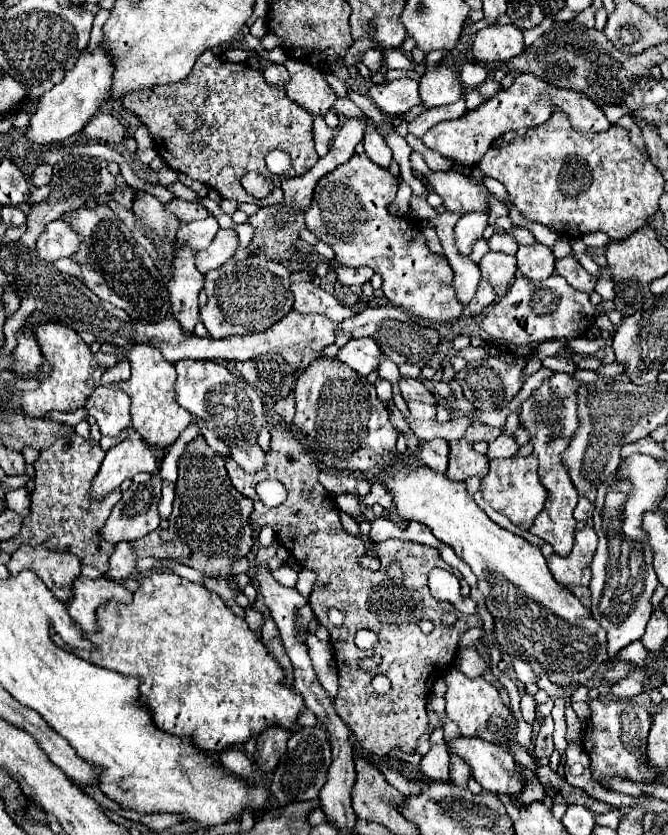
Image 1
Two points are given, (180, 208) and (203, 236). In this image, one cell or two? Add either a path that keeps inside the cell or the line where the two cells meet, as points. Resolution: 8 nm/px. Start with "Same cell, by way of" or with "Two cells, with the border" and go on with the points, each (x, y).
Two cells, with the border (180, 223), (189, 223), (197, 220), (205, 220), (205, 218), (208, 218), (210, 216)

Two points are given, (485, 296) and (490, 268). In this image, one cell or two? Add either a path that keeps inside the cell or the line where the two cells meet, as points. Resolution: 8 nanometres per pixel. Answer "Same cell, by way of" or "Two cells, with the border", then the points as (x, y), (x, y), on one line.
Two cells, with the border (482, 277), (489, 279), (489, 282), (493, 285), (497, 298)

